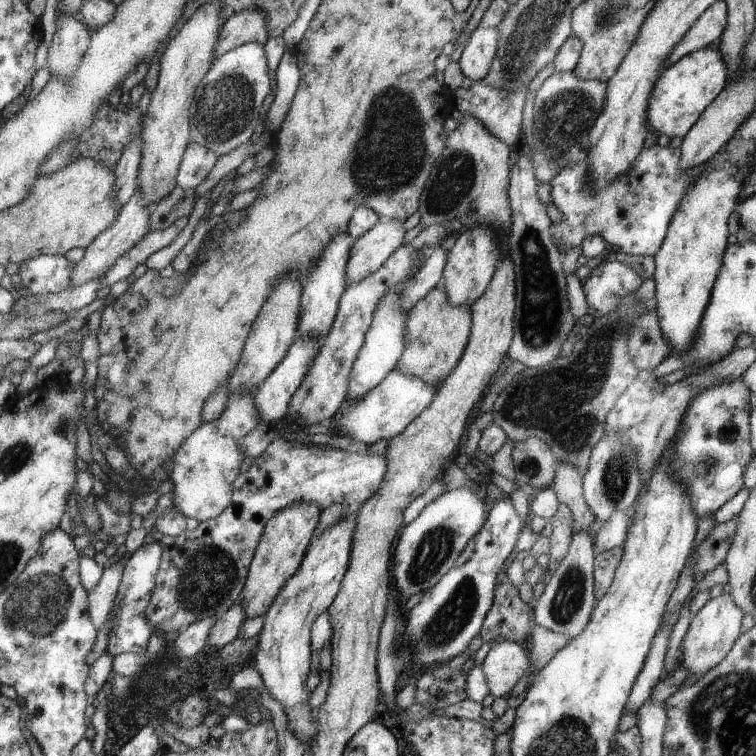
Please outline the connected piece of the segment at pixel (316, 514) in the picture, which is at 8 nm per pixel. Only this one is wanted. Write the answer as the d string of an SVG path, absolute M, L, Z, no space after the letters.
M294 502L284 510L278 510L266 523L261 540L258 542L252 564L249 566L248 580L241 593L241 605L244 608L244 618L251 619L264 616L282 590L282 586L301 568L301 562L312 544L314 534L321 518L321 508L316 504Z

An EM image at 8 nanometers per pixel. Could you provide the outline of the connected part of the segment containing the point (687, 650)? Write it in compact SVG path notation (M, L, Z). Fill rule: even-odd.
M722 593L720 596L712 598L695 614L688 632L681 642L682 655L679 658L679 666L689 672L688 677L692 676L698 680L725 660L738 637L741 636L744 615L730 593Z

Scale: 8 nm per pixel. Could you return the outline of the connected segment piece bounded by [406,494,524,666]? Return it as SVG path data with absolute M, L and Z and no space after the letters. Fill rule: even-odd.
M502 494L494 501L481 530L462 550L453 568L426 590L420 602L410 610L406 634L410 636L412 662L438 666L449 663L461 655L460 652L465 653L470 640L483 629L482 622L485 622L490 606L493 606L492 598L495 598L496 574L500 573L508 556L513 554L522 528L524 520L518 516L510 496Z

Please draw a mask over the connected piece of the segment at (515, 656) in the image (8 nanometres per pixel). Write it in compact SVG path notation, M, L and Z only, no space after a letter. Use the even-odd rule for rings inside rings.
M502 641L491 647L481 667L489 692L496 699L512 693L529 672L530 660L520 644Z

